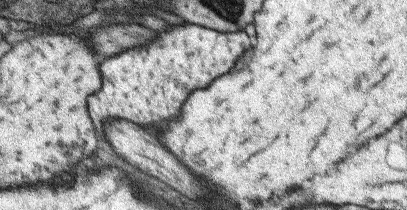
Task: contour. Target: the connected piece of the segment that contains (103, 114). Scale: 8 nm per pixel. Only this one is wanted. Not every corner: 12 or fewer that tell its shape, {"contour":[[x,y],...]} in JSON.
{"contour":[[169,25],[101,59],[93,124],[177,118],[251,46]]}

